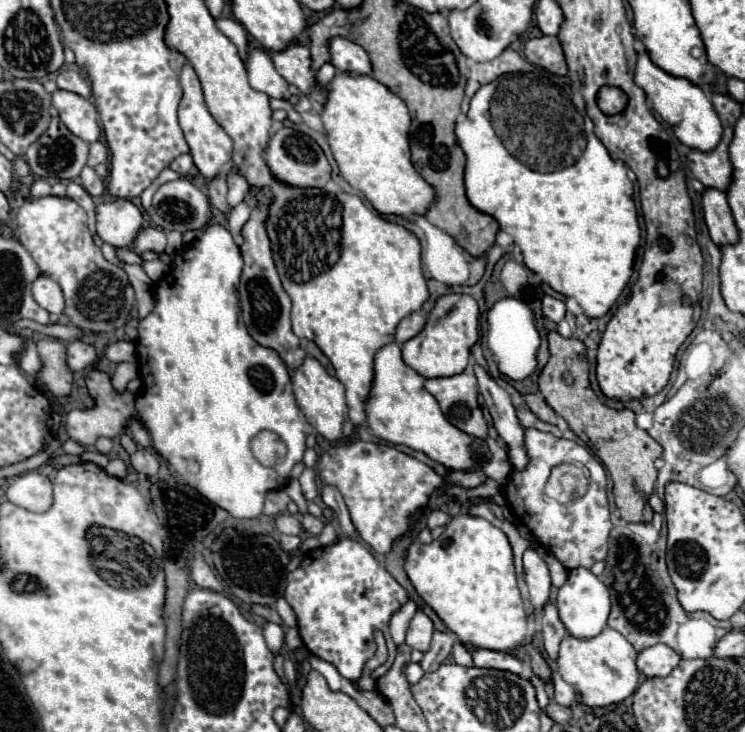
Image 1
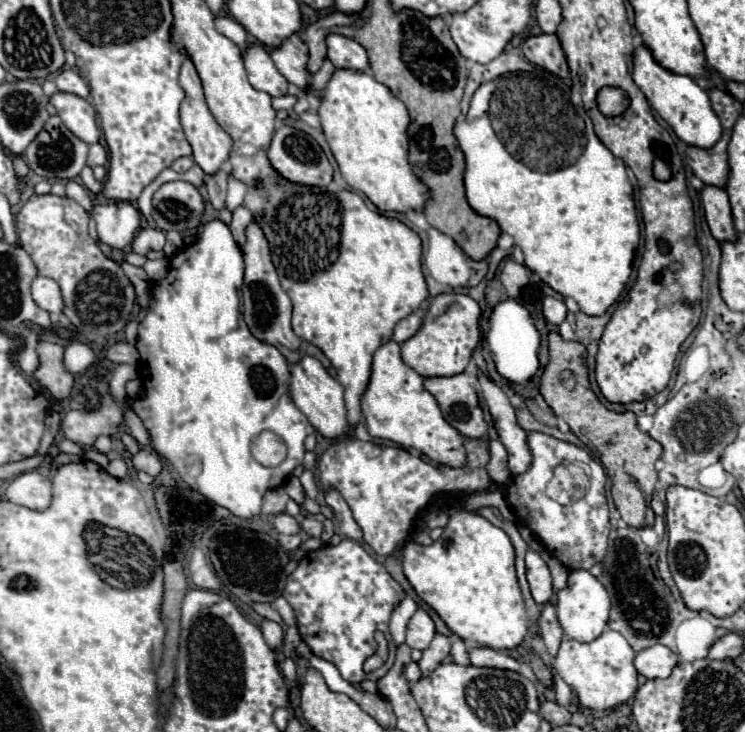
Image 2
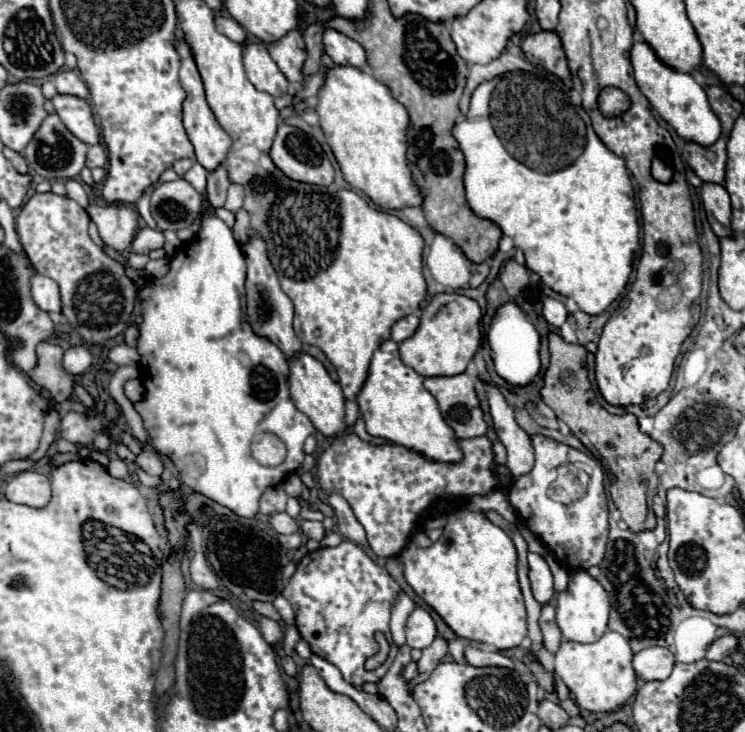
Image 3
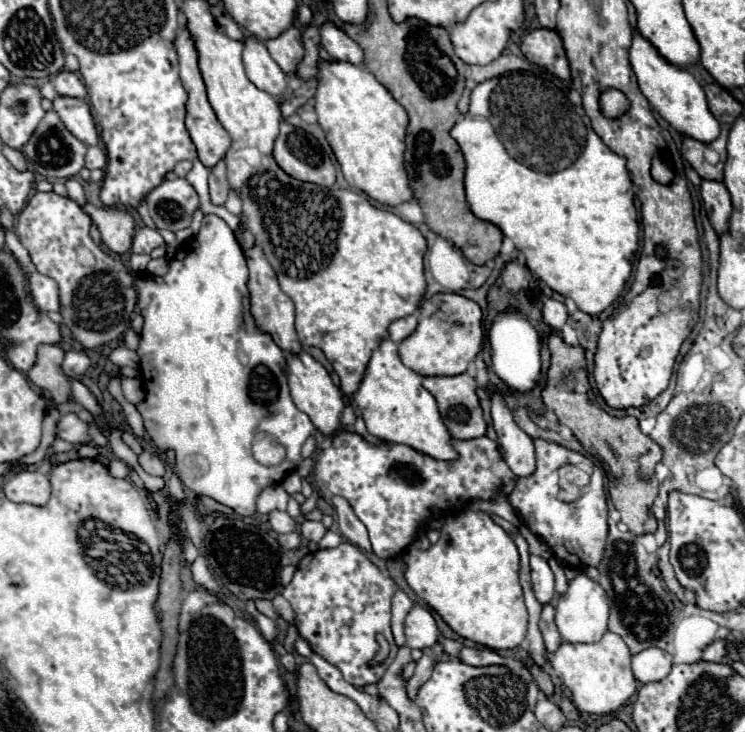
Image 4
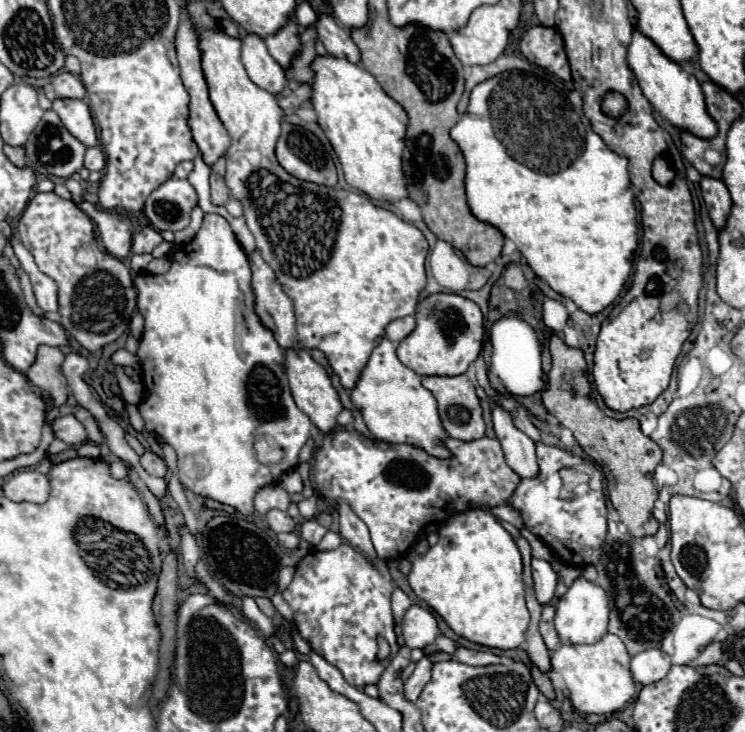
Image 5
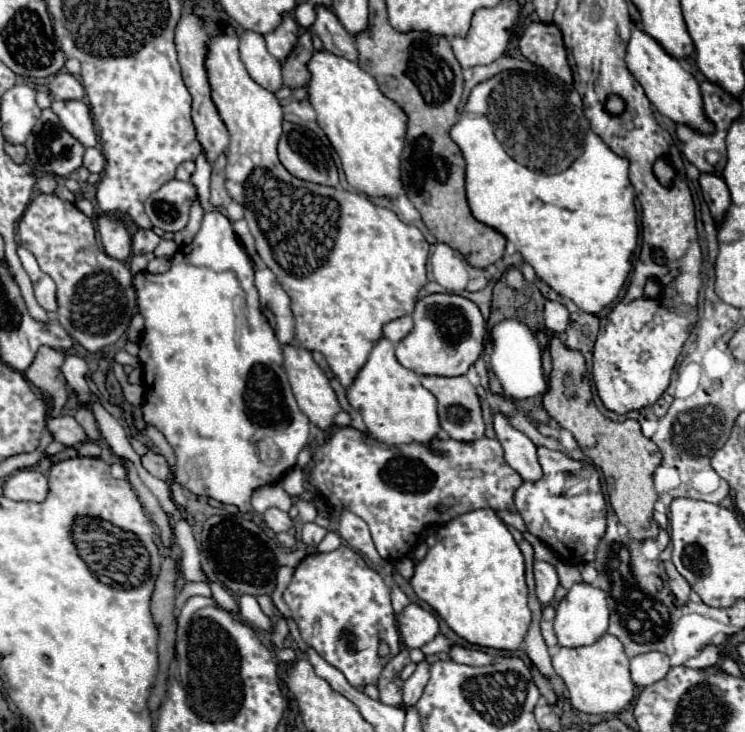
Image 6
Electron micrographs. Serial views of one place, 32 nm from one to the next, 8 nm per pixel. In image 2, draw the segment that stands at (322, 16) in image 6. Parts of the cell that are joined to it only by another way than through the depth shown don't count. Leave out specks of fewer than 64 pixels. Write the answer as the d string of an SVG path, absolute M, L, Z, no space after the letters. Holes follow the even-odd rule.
M330 34L326 38L326 46L328 46L328 58L336 68L350 68L356 72L366 72L368 54L358 42L340 34Z

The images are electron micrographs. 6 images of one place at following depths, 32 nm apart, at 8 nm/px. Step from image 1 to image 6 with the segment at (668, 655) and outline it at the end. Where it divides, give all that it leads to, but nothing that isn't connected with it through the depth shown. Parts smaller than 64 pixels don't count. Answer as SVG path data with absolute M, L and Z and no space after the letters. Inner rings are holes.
M646 652L634 656L630 660L630 674L632 682L640 688L646 688L658 680L662 680L670 670L670 658L662 652Z

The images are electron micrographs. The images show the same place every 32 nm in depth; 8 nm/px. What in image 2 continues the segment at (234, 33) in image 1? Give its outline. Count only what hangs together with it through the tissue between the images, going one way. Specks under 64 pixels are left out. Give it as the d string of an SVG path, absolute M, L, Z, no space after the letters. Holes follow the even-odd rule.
M216 16L216 30L222 32L224 36L228 36L244 54L244 48L248 48L248 42L246 42L246 30L234 20L234 18L228 18L228 16Z

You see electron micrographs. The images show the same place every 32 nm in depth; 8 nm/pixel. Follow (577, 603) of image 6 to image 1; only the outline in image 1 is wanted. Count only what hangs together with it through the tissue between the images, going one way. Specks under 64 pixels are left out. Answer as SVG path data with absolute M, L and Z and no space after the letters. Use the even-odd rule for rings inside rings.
M574 568L568 570L568 580L558 590L556 606L560 612L560 620L564 622L570 636L594 638L606 628L606 620L610 614L610 594L608 588L588 568Z

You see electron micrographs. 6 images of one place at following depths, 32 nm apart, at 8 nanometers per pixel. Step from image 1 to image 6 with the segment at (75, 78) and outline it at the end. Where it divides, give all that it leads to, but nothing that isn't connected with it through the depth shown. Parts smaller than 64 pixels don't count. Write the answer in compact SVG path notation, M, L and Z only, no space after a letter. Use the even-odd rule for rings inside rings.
M60 72L52 78L50 90L54 92L56 100L82 100L84 98L84 86L80 80L68 72Z

